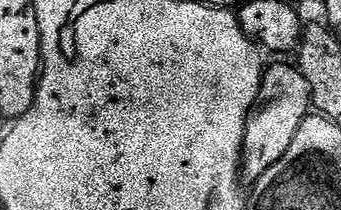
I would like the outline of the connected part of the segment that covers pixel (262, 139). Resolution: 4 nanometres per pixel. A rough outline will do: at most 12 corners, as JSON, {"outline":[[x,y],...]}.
{"outline":[[265,67],[244,131],[254,182],[290,150],[310,115],[299,67]]}

